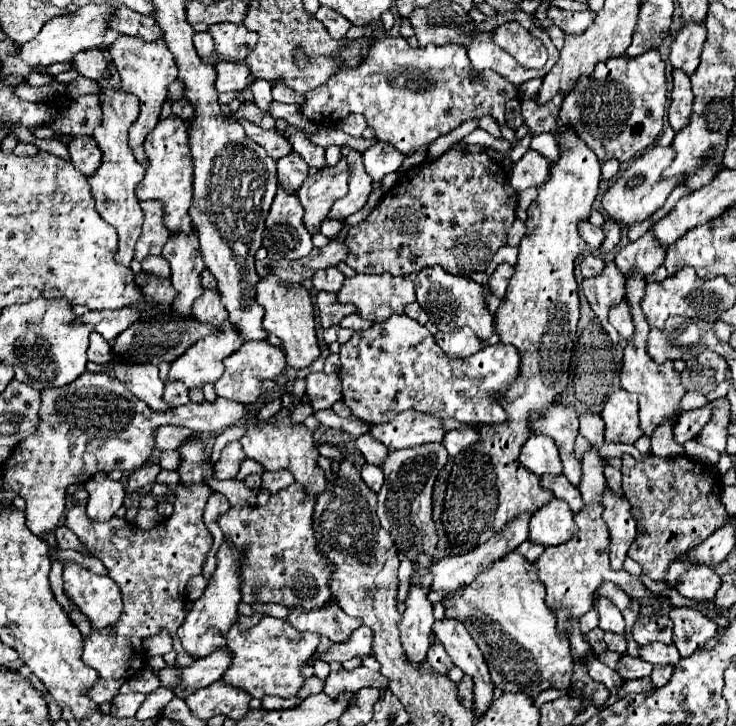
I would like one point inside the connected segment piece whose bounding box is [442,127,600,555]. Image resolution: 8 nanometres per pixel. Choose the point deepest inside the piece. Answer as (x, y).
(488, 487)

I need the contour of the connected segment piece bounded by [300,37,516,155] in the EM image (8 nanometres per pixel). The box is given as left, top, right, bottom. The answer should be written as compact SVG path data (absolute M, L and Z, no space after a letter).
M382 37L374 45L370 45L368 55L356 67L342 65L326 83L318 85L308 93L308 99L300 103L304 117L316 125L334 127L340 125L348 115L360 113L366 117L368 125L374 127L376 139L390 141L400 149L404 155L414 155L416 151L424 149L440 135L452 131L466 119L492 115L498 123L504 123L504 105L516 97L516 87L508 83L504 77L492 71L476 71L470 65L466 49L460 45L442 45L442 47L418 47L412 49L406 39L398 37Z

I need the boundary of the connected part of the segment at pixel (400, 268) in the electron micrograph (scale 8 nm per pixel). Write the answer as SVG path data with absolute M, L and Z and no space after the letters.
M458 143L452 145L440 159L424 161L408 169L398 183L382 195L372 213L360 225L350 227L345 238L348 257L344 263L356 273L388 271L392 275L408 275L424 267L440 265L452 275L470 277L472 273L486 271L486 265L494 257L496 249L506 245L508 229L516 221L516 207L518 193L512 185L508 185L508 175L502 165L492 161L486 153L466 153L466 147Z

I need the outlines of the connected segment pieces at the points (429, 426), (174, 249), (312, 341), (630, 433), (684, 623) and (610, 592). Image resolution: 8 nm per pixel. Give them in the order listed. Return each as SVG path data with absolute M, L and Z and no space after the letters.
M416 409L402 411L394 417L394 421L372 427L372 437L392 449L418 447L434 441L444 441L444 435L446 429L442 427L440 417L420 413Z
M180 233L172 235L164 245L162 255L168 259L172 267L172 287L176 289L176 297L172 301L172 313L190 315L192 305L198 297L202 297L204 287L200 285L200 273L204 269L204 261L200 255L200 247L196 235L180 237Z
M278 277L260 279L256 285L258 297L256 301L266 309L264 315L264 331L268 335L276 335L282 341L286 351L288 367L306 369L320 357L320 347L316 339L316 321L314 321L314 305L310 293L302 285L284 285Z
M624 389L614 391L604 409L602 419L606 423L604 441L608 443L634 443L642 437L638 427L638 397L636 393L628 393Z
M692 607L672 609L670 619L674 621L674 645L682 657L692 655L698 647L702 647L708 639L716 637L718 625L704 613Z
M604 583L604 585L598 589L598 593L604 595L604 597L608 597L620 611L624 611L624 609L628 607L628 603L630 603L630 597L628 597L620 587L616 587L616 585L612 585L612 583Z

